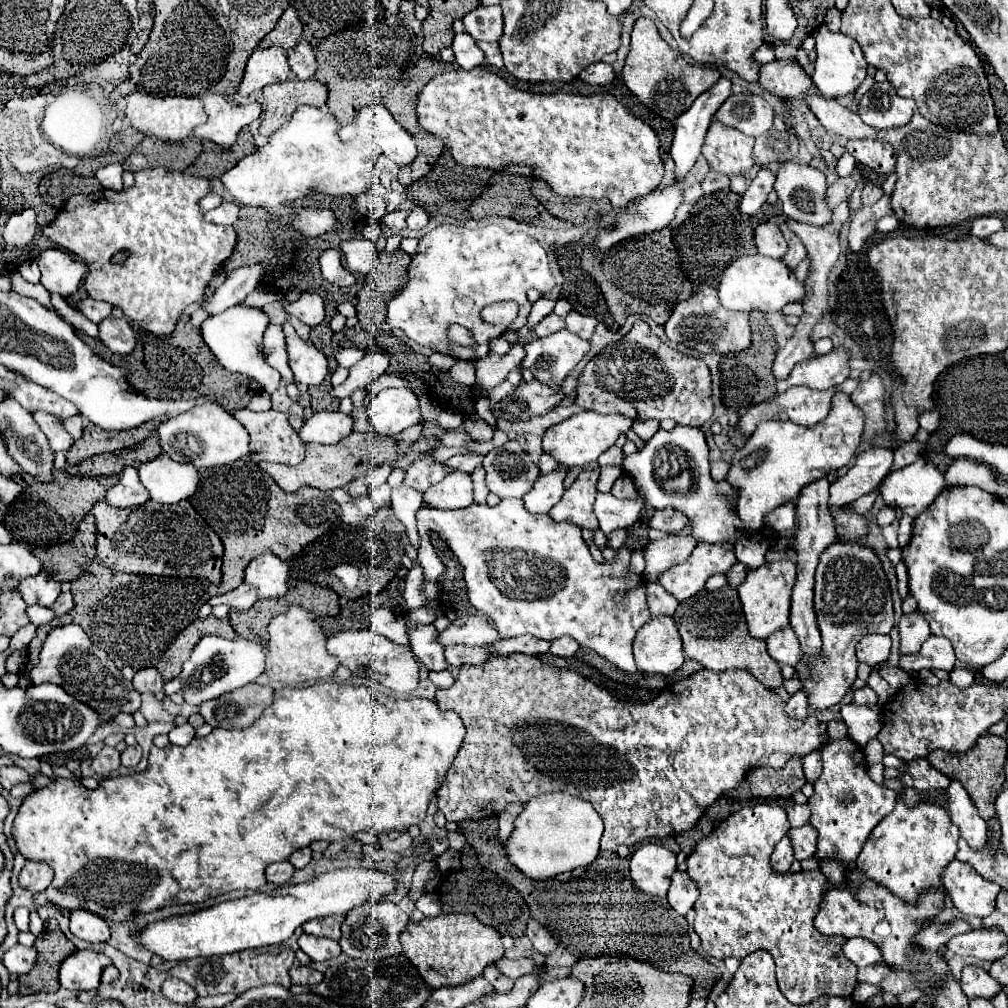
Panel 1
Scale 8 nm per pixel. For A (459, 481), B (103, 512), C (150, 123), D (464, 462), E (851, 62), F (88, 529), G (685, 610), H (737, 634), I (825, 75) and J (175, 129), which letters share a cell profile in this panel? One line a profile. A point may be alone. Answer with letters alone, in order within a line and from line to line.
A
B
C J
D
E I
F
G H

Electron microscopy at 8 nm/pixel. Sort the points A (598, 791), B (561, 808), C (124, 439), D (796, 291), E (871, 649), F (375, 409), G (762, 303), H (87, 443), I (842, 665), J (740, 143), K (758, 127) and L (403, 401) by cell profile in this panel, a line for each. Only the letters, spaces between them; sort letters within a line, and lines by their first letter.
A
B
C H
D G
E
F L
I
J
K

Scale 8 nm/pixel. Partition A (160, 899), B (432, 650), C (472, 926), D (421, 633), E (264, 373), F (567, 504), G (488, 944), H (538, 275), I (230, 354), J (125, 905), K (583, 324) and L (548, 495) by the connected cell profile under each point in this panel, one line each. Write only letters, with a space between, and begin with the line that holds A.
A J
B D
C G
E I
F
H
K
L

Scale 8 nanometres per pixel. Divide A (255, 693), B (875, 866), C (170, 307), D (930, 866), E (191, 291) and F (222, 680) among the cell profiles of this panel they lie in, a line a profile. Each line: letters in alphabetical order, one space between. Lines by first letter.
A
B D
C E
F

